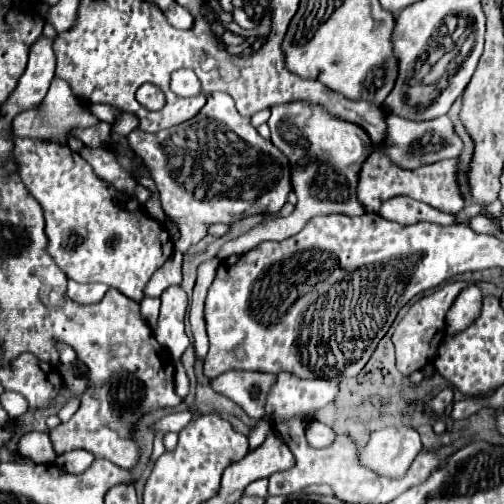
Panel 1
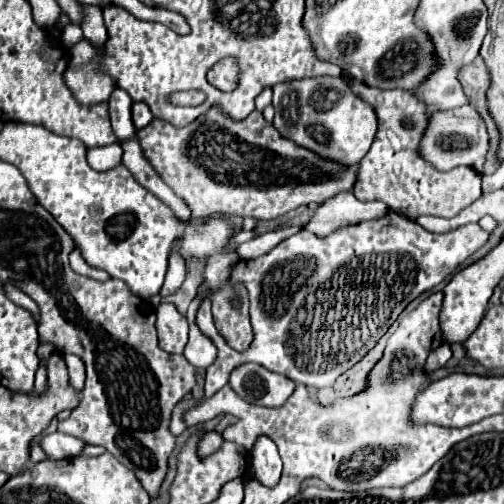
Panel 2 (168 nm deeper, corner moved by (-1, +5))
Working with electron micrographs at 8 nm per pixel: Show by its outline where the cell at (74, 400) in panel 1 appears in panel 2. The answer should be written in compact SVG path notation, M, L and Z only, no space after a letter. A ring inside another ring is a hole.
M64 355L64 361L66 361L66 367L68 367L70 385L76 393L80 393L82 387L84 387L84 363L76 355Z

